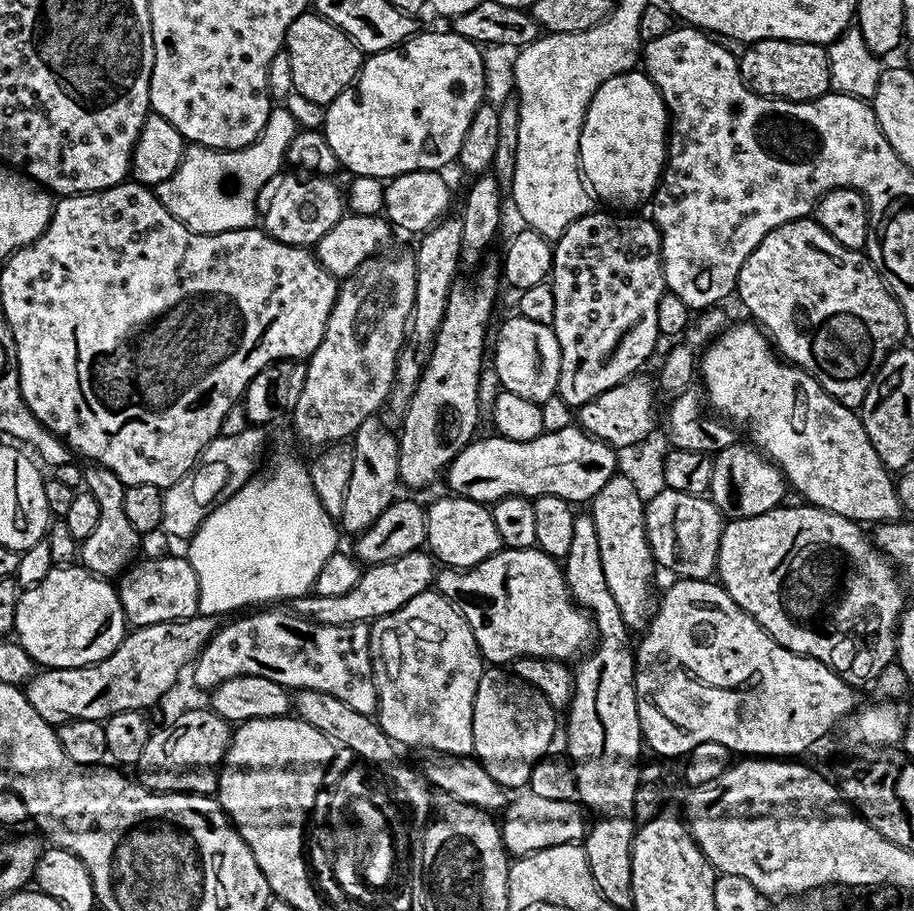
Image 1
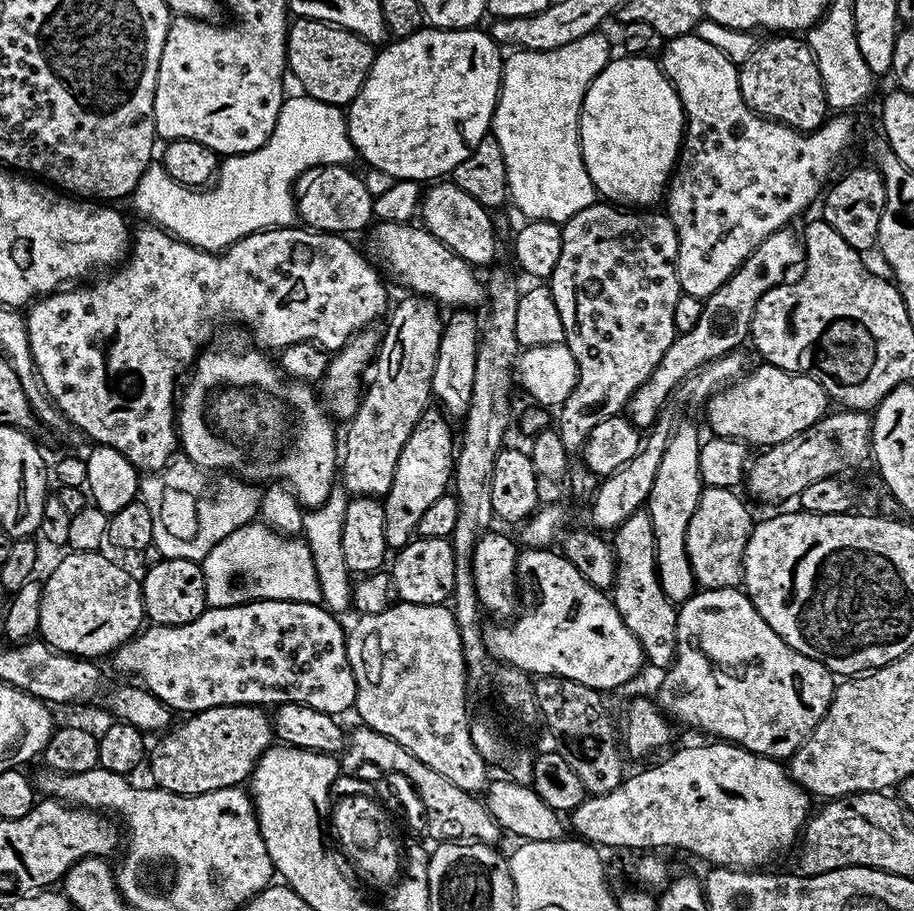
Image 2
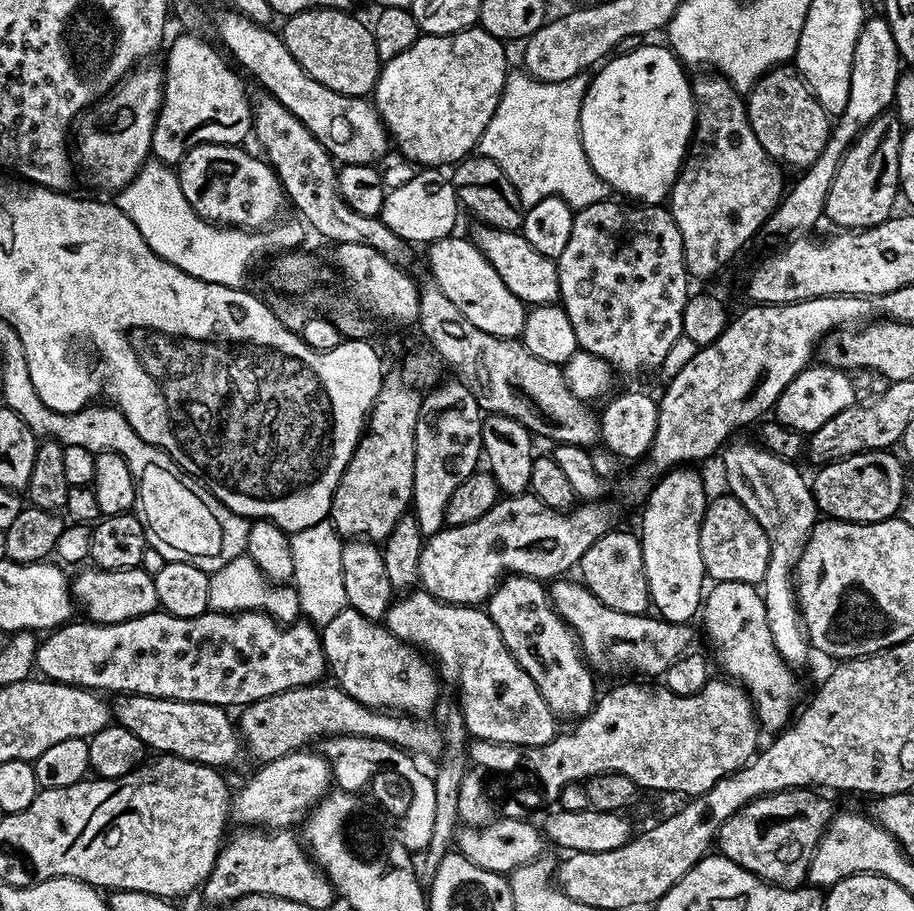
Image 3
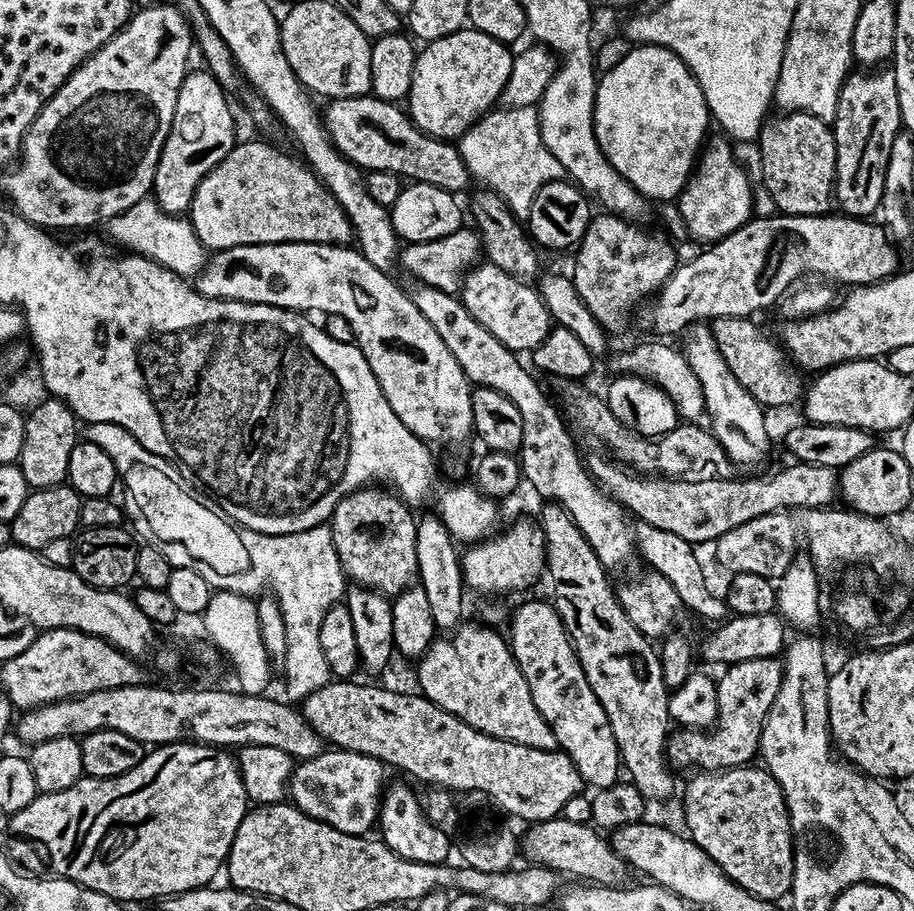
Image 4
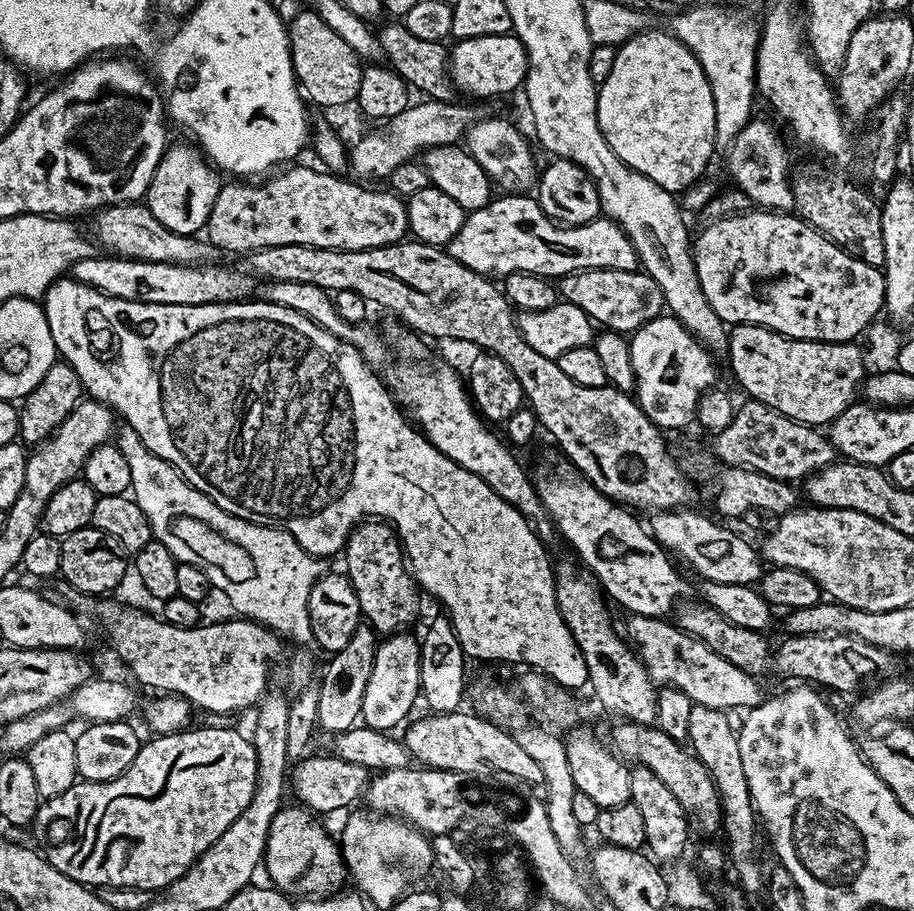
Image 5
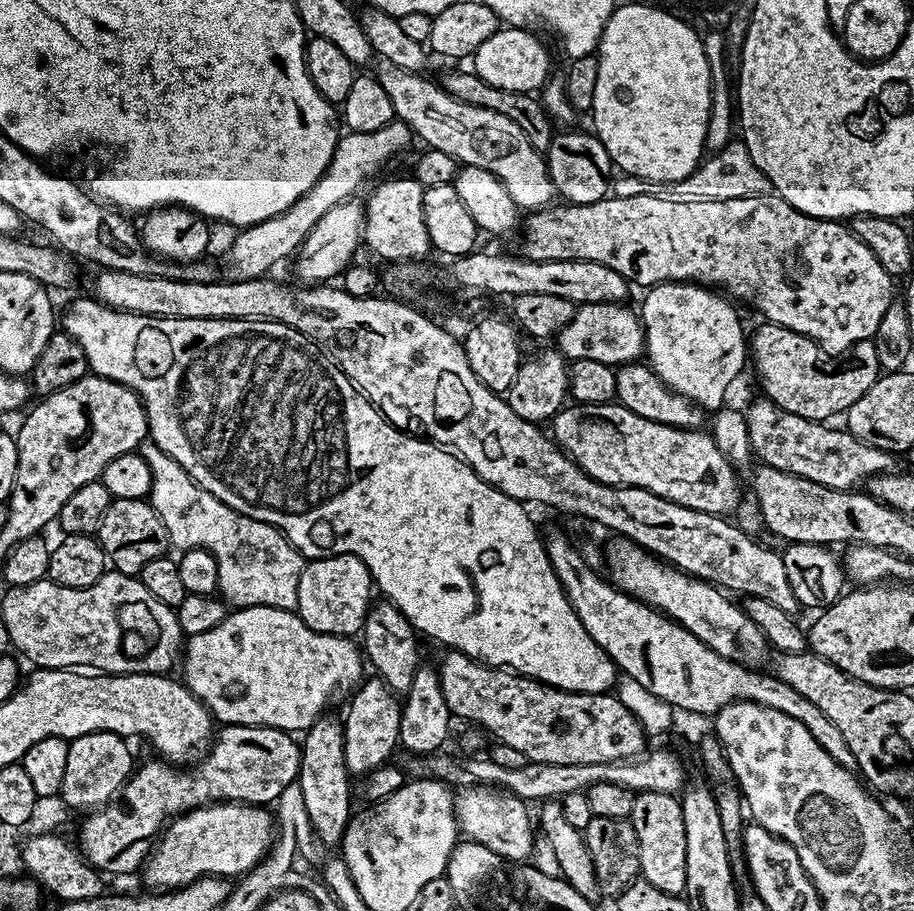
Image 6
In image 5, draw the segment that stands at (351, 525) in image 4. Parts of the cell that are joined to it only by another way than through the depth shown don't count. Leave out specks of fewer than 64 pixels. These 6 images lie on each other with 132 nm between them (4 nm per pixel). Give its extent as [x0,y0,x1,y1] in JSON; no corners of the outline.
[342,518,421,634]

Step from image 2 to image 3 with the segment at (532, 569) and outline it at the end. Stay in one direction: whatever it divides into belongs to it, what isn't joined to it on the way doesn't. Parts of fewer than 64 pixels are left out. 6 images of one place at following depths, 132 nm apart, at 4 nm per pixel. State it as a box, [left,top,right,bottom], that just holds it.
[550,578,692,678]

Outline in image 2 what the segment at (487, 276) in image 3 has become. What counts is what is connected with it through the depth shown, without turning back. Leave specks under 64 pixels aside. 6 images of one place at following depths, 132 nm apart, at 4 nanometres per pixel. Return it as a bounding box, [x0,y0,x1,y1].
[372,220,486,310]

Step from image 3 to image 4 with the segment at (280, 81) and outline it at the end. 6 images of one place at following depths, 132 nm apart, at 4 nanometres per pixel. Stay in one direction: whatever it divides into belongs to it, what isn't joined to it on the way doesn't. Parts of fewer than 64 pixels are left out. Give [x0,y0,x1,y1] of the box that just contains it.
[322,94,470,194]

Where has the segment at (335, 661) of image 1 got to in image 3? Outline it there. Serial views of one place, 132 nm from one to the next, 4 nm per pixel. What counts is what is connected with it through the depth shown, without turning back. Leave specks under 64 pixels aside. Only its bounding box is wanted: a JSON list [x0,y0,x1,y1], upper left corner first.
[35,610,329,709]

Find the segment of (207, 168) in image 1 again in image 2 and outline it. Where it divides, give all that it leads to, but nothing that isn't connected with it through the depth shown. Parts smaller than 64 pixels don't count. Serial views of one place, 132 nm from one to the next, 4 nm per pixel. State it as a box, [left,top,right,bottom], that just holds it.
[130,95,356,253]

